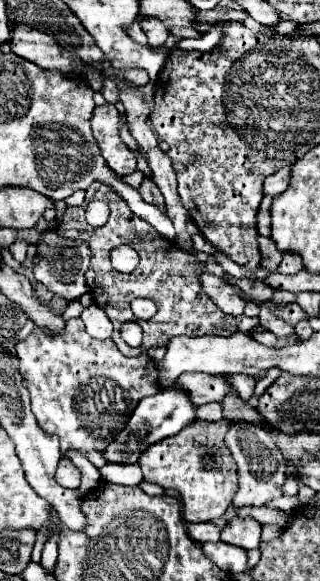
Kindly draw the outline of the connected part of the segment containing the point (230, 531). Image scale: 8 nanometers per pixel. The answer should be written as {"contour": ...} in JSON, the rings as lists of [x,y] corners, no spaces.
{"contour":[[[236,516],[224,526],[220,540],[226,544],[234,544],[244,550],[250,550],[250,548],[258,548],[260,544],[260,530],[262,530],[262,524],[256,522],[252,516],[248,518]]]}

